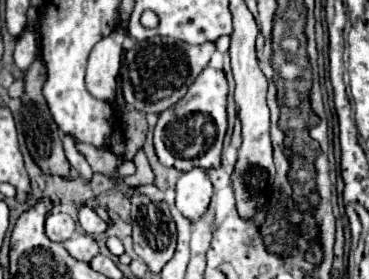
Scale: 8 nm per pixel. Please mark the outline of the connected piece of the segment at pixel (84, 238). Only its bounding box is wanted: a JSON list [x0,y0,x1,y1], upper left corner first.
[64,234,98,262]

